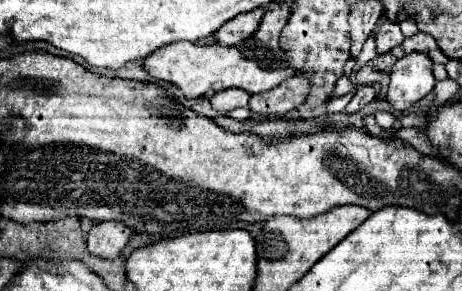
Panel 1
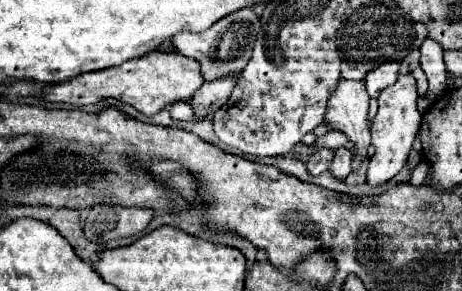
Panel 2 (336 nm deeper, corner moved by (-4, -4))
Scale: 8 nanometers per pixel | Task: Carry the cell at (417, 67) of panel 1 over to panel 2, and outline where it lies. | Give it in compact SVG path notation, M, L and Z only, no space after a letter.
M413 74L399 76L397 82L389 88L385 88L379 96L379 110L371 124L371 144L375 146L375 154L371 156L369 170L367 170L367 182L371 186L383 184L391 180L407 162L407 156L411 152L413 138L421 126L421 114L417 110L417 82Z

